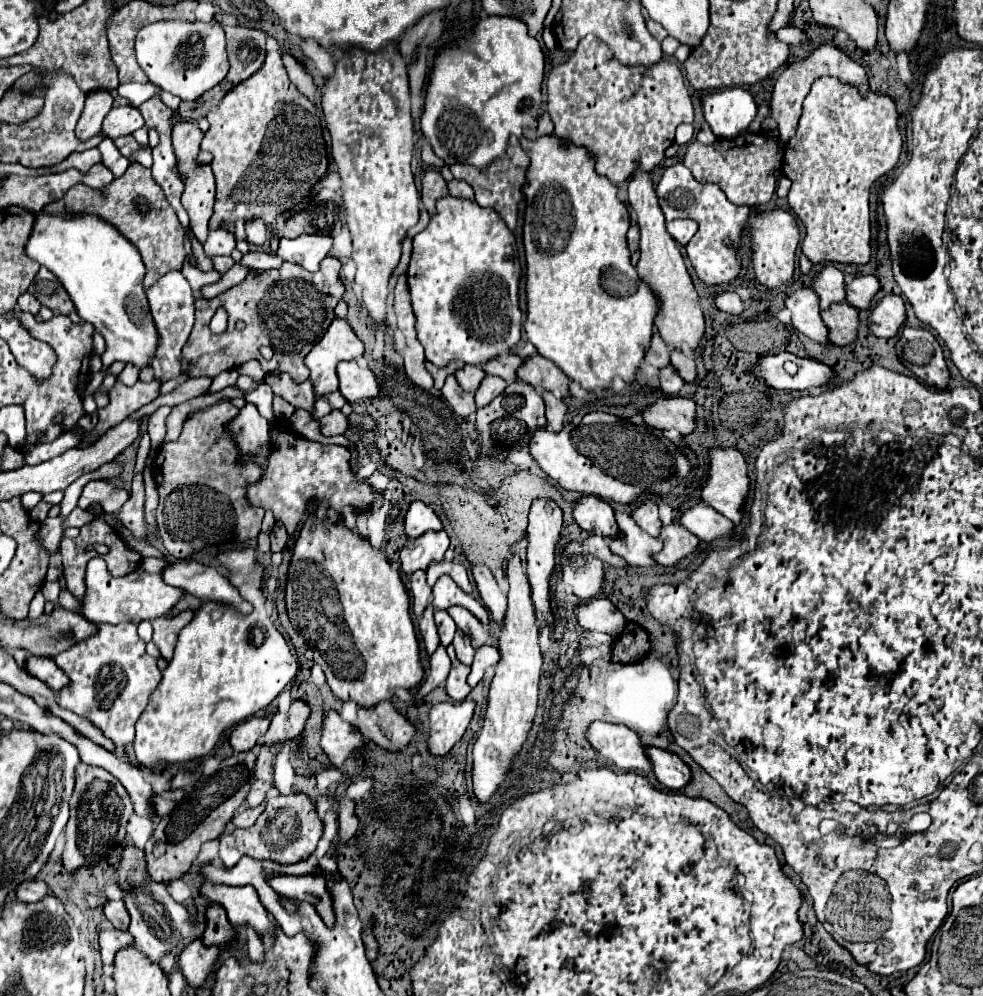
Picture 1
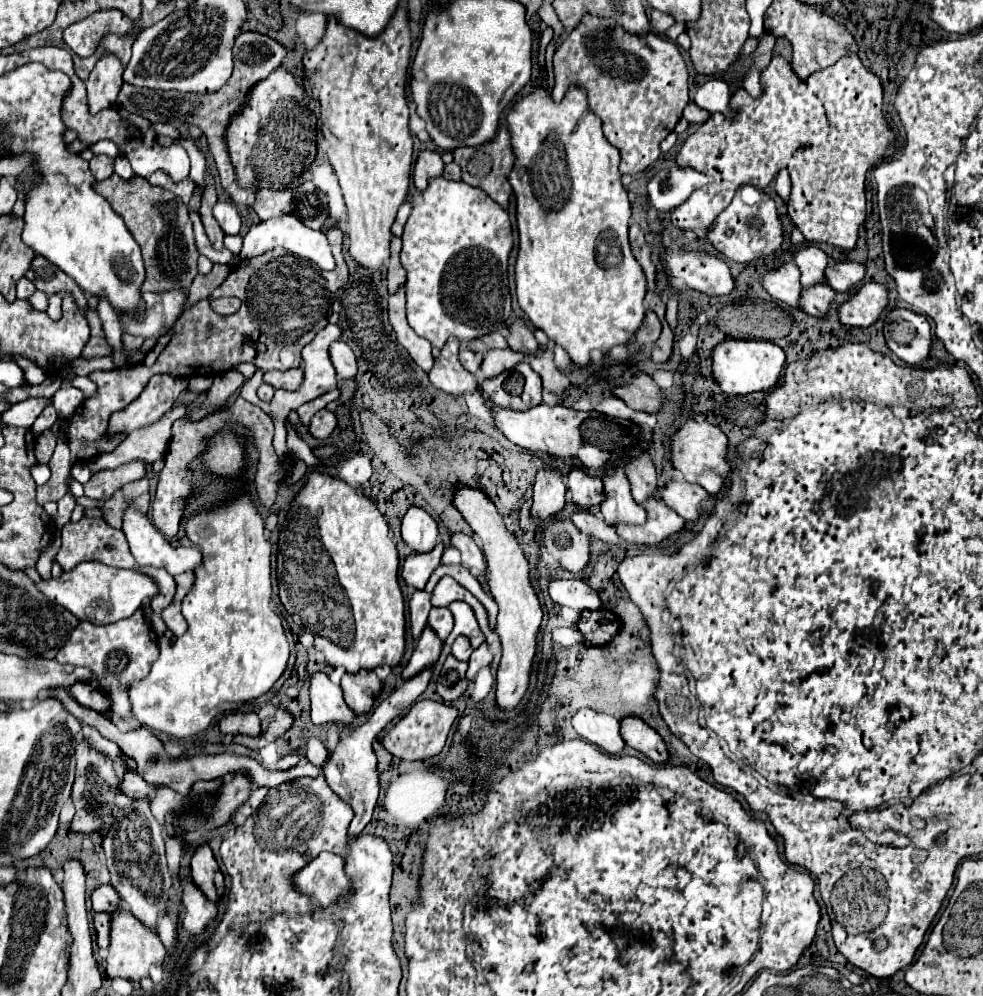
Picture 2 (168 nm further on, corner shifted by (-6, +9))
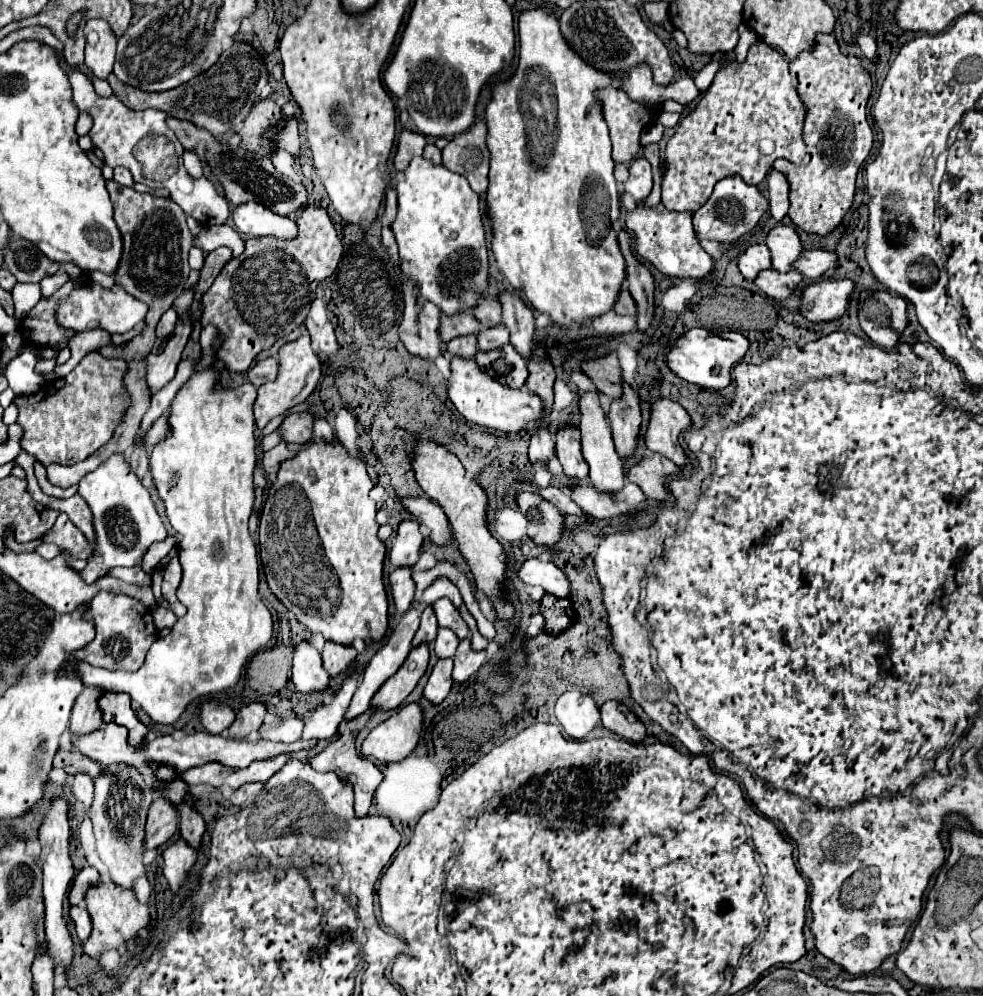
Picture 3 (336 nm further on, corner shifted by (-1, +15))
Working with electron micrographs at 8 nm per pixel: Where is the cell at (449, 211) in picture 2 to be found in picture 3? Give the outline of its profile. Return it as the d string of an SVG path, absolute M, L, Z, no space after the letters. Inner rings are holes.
M415 157L411 165L401 173L401 179L397 179L395 183L395 191L399 211L393 223L393 233L399 245L403 273L419 283L421 301L435 303L447 315L455 315L463 309L471 311L471 307L477 303L479 297L485 295L487 289L487 241L481 221L479 195L467 185L461 175L423 157Z

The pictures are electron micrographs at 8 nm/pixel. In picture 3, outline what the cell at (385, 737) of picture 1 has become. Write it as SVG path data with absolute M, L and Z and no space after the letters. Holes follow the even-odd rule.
M327 641L323 651L321 651L323 667L327 669L327 673L331 677L347 671L355 663L355 655L357 655L355 647L351 647L351 645L335 645L331 641Z

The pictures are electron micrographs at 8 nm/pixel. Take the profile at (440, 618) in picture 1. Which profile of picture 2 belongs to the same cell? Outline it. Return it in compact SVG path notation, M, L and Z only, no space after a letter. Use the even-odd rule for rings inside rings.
M432 607L430 617L428 617L428 625L444 641L452 631L452 613L446 607Z

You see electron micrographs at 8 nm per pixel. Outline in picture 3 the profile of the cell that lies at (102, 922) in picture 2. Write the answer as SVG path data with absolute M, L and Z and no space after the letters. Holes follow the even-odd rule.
M69 907L67 917L71 919L77 937L79 937L81 941L85 941L85 939L89 937L89 933L91 933L91 919L89 919L87 911L85 911L83 907Z

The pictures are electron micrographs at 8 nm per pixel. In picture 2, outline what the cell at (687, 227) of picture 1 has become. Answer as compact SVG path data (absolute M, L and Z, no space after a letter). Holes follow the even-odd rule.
M772 57L770 67L762 71L762 85L764 95L760 99L752 99L744 89L734 93L732 107L738 107L740 111L732 121L720 113L714 113L706 125L700 125L684 141L676 163L682 167L692 167L704 175L714 175L714 183L708 189L694 191L680 207L672 211L674 227L706 231L720 211L728 207L740 185L766 189L774 175L788 165L792 153L800 145L820 145L826 139L828 121L820 99L794 75L784 57Z

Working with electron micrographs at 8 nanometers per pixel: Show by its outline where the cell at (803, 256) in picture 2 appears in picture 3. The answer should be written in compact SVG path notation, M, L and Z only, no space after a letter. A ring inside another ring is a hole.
M777 223L777 227L767 233L765 245L771 249L771 267L777 271L791 271L791 263L803 251L797 231L791 225L781 223Z

